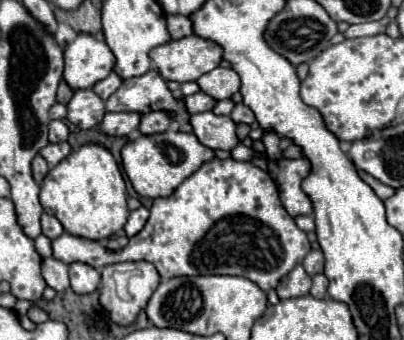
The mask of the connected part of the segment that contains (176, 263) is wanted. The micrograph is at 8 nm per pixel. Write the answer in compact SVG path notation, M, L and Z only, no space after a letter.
M213 158L211 162L203 164L195 174L191 174L187 180L183 180L183 184L171 196L153 200L151 216L145 228L137 236L129 238L129 244L119 252L109 252L99 242L85 240L67 232L51 240L51 248L53 258L65 264L85 262L89 266L95 266L95 270L101 270L103 266L115 262L145 260L157 268L161 278L197 276L197 274L233 274L233 276L245 276L247 280L255 282L263 292L275 288L277 282L289 270L301 264L311 250L307 234L299 230L295 220L283 210L279 202L279 192L271 182L271 176L253 162L237 162L233 158L229 160Z

